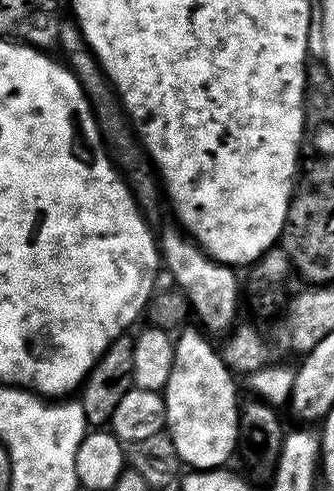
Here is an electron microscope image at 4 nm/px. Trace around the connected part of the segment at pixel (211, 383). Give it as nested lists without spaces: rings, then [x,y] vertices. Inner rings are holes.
[[[184,330],[174,340],[175,360],[165,388],[165,431],[176,447],[178,462],[182,466],[191,471],[217,471],[226,468],[230,464],[227,462],[237,455],[241,447],[241,398],[235,388],[236,376],[227,368],[217,347],[215,351],[210,343],[212,340],[202,330],[191,330]]]

